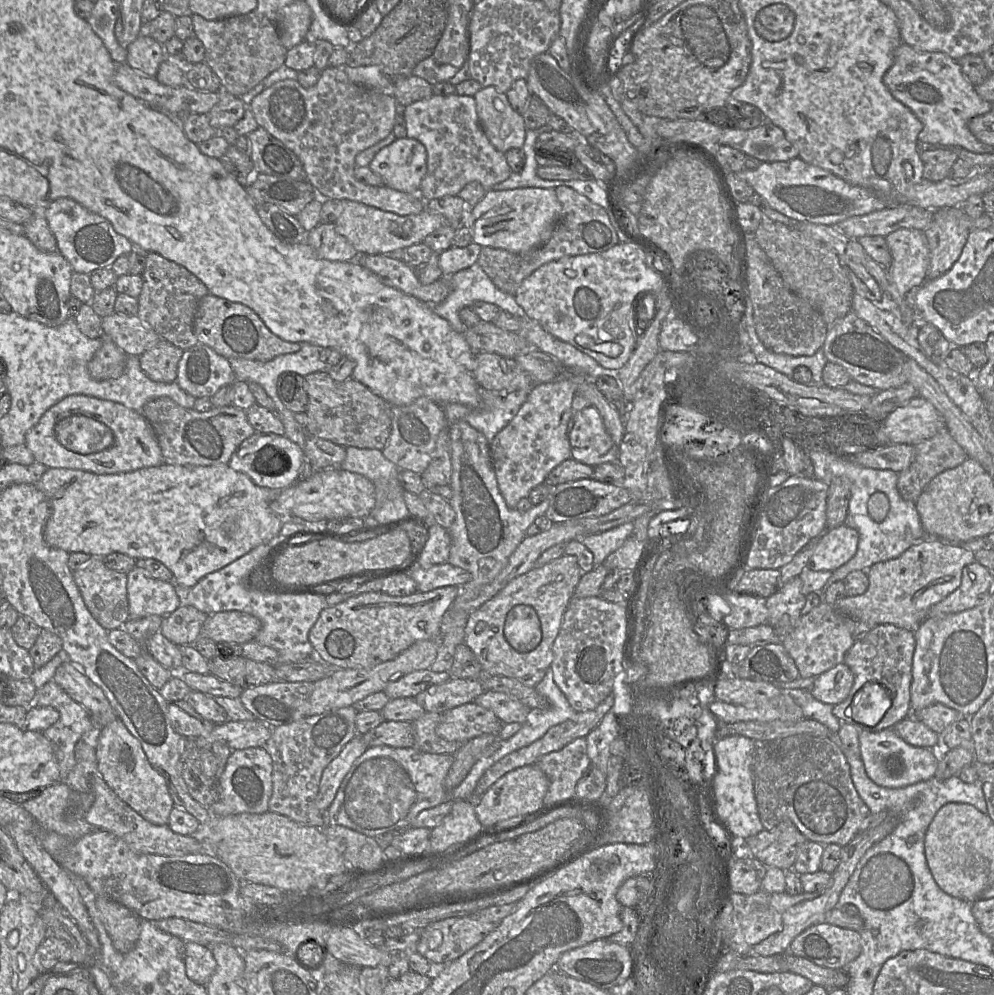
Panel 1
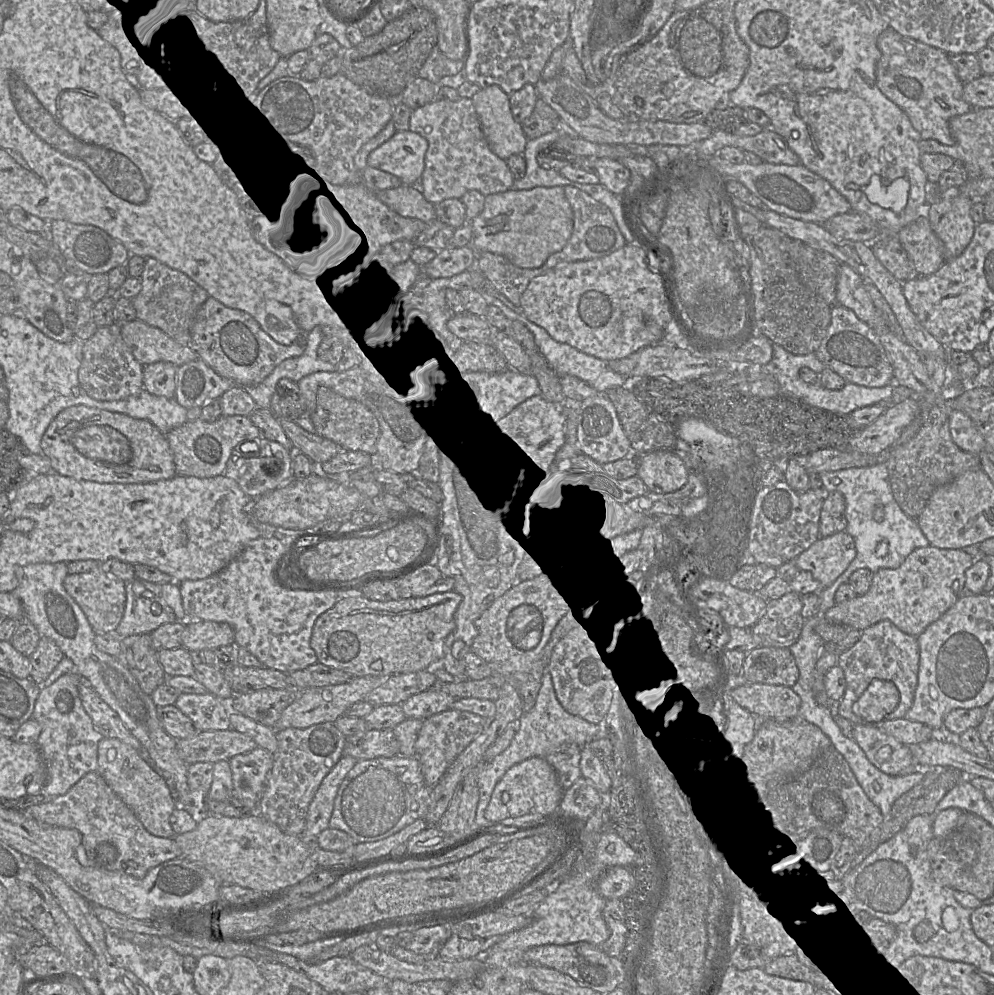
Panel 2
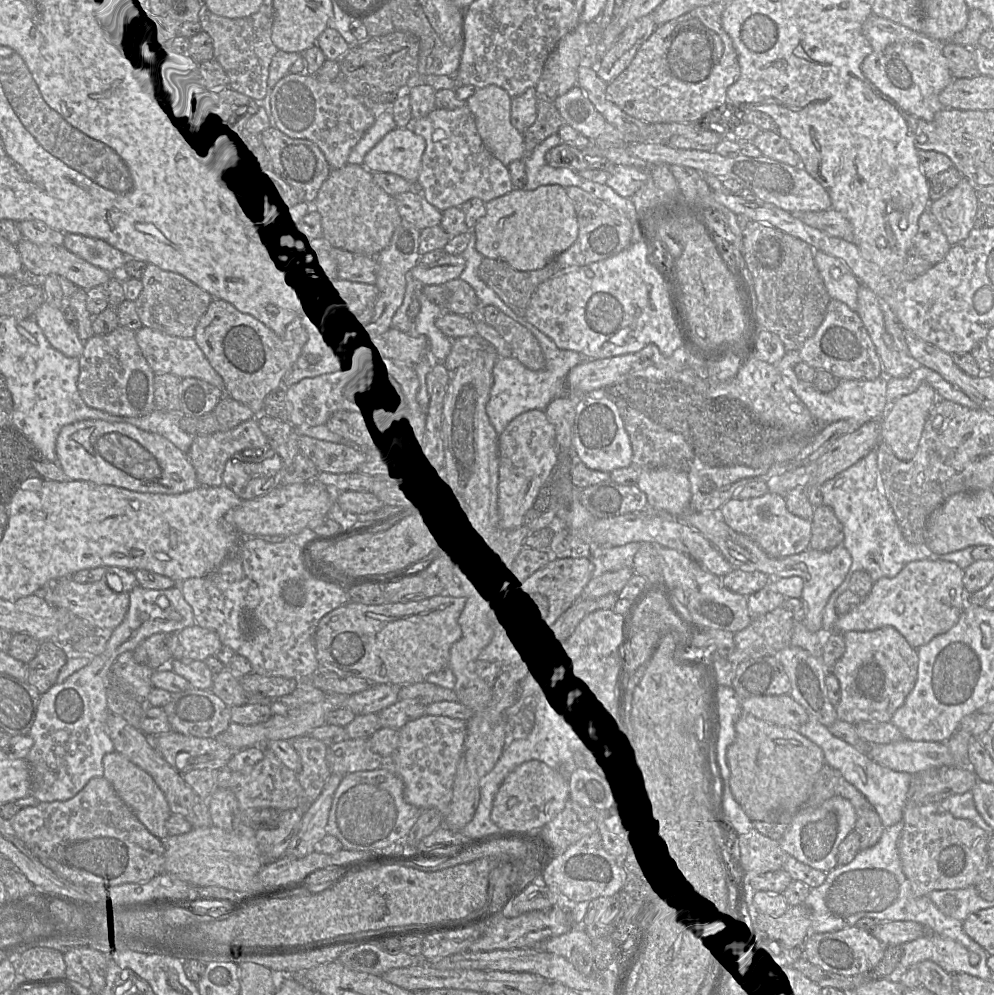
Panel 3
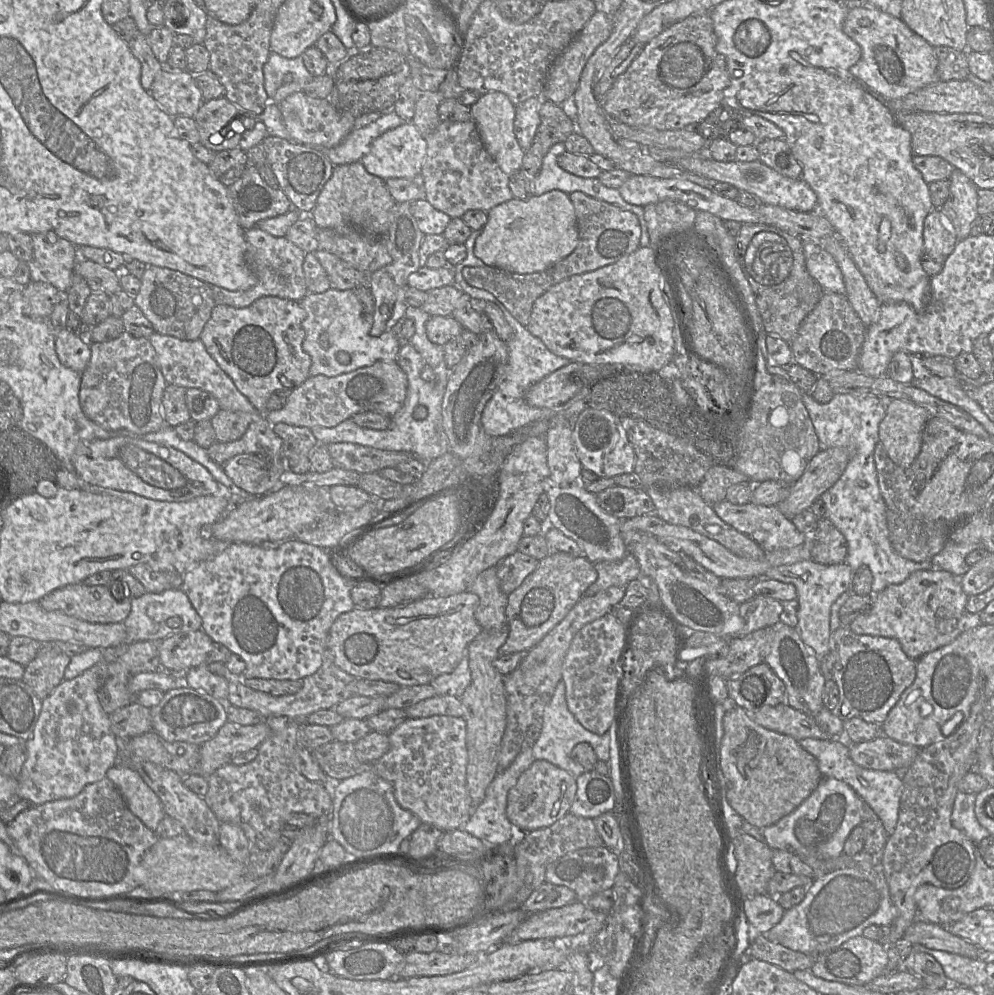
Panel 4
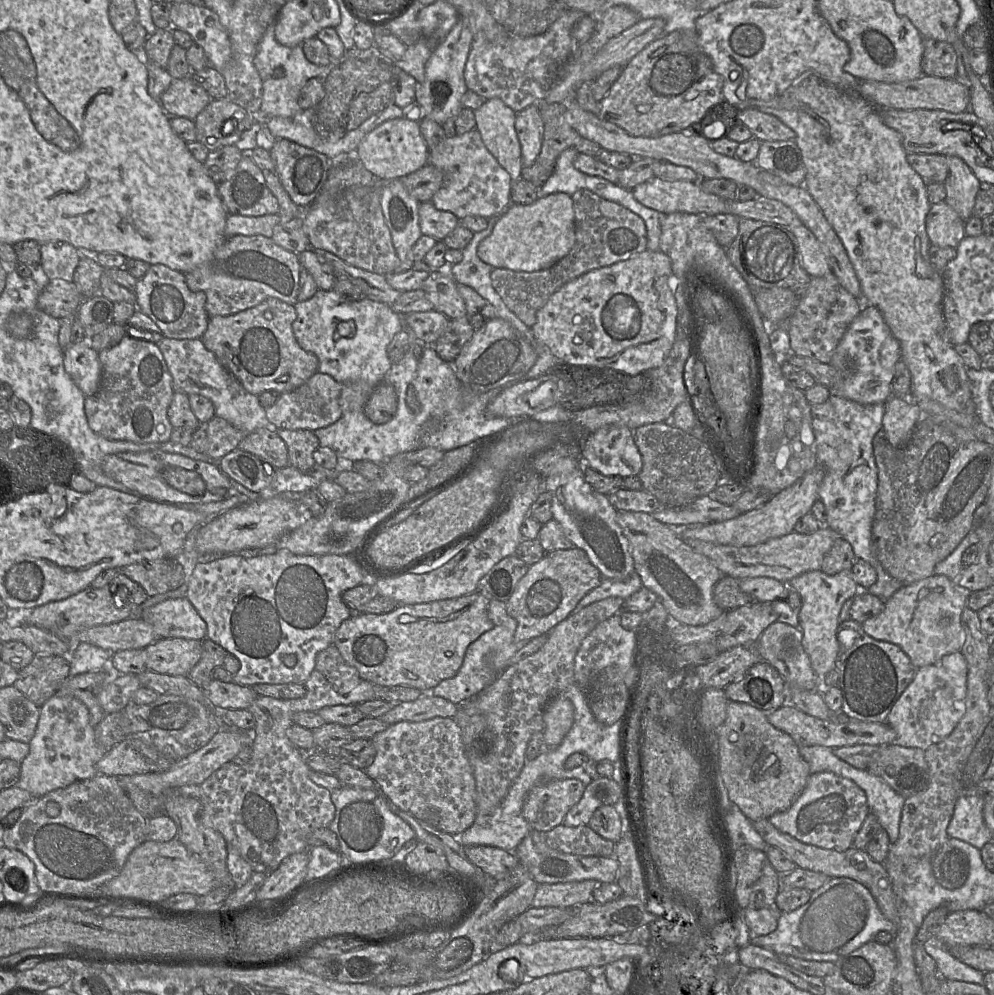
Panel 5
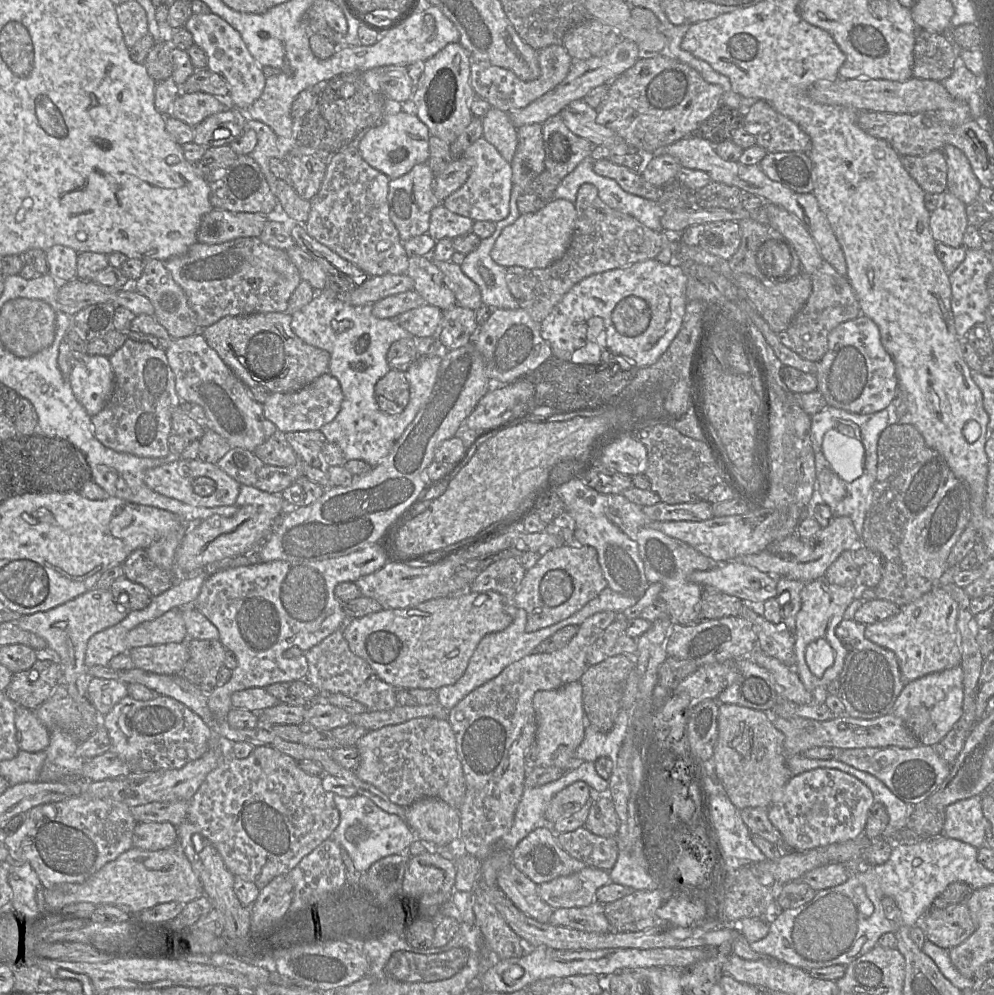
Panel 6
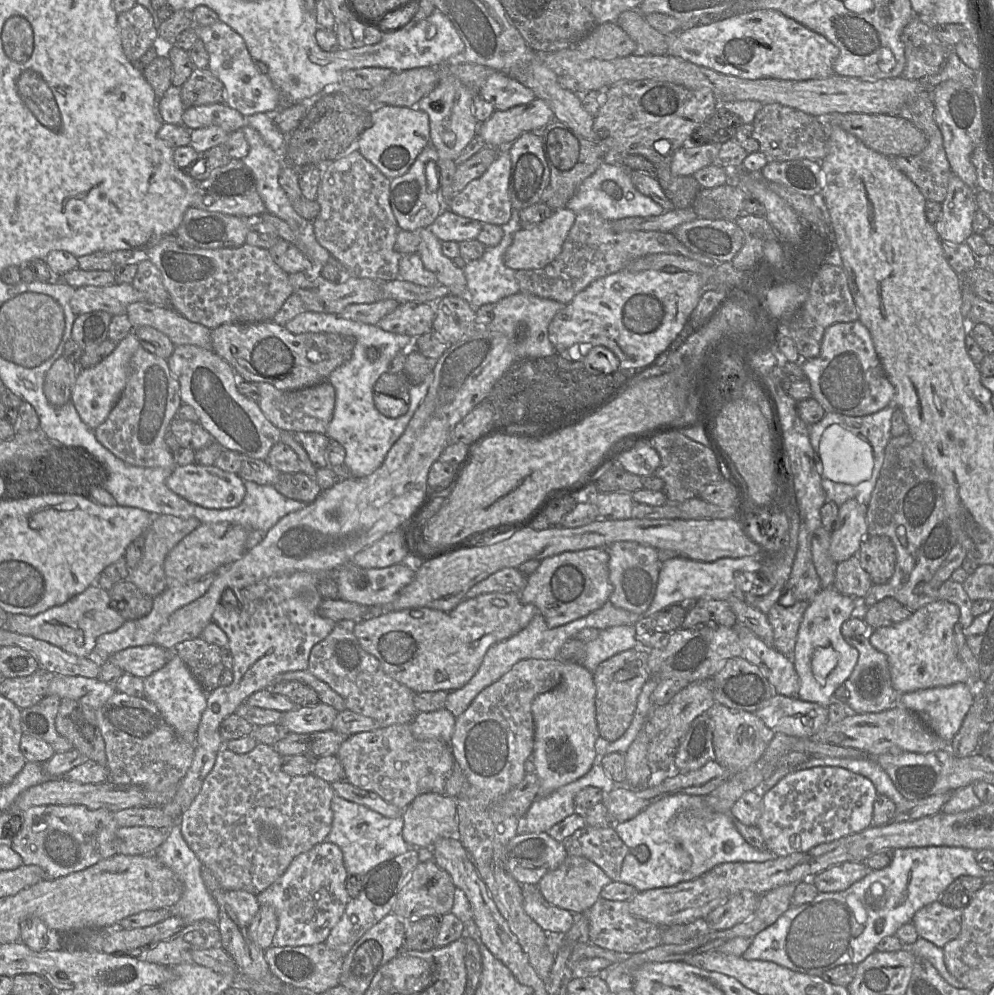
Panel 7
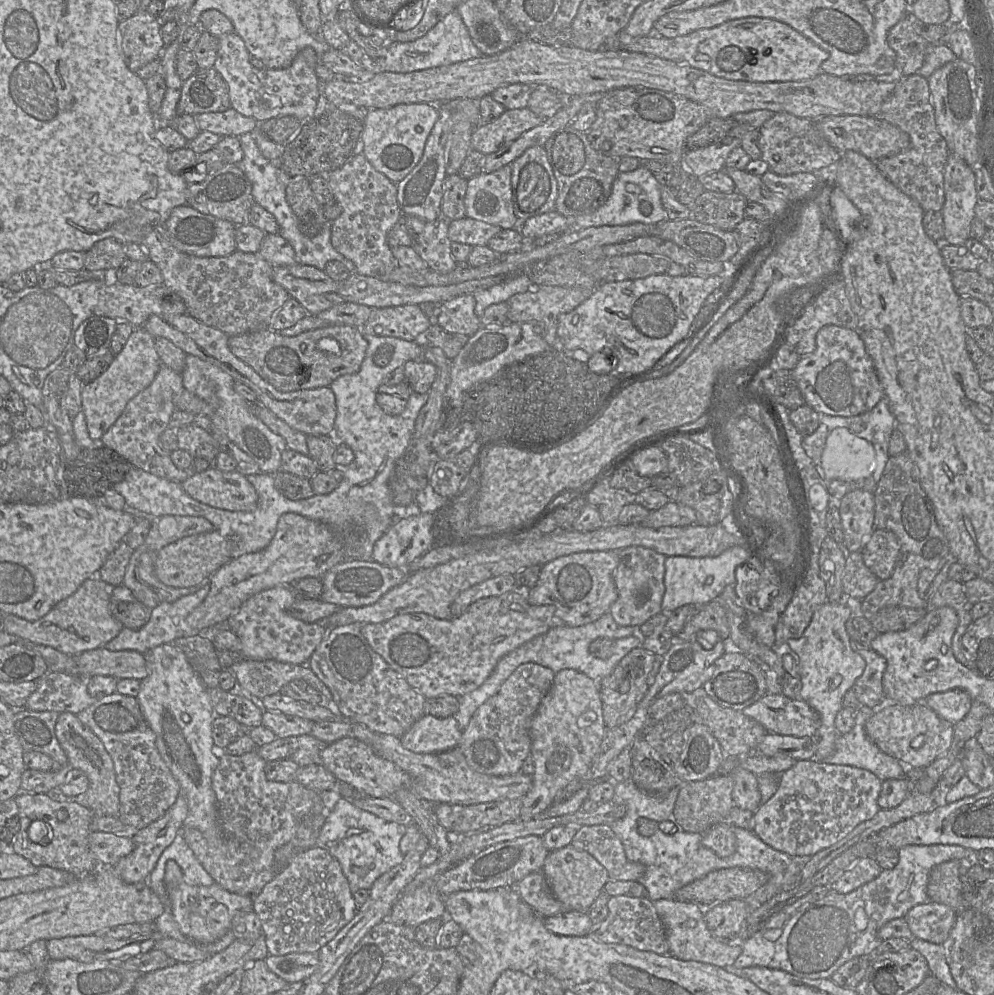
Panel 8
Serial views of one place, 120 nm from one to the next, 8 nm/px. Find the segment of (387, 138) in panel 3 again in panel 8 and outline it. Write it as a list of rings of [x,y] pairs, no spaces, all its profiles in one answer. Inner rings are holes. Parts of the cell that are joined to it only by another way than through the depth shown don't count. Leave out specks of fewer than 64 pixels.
[[[425,102],[368,109],[361,135],[362,151],[377,171],[397,184],[422,158],[426,141],[438,118],[438,106]]]

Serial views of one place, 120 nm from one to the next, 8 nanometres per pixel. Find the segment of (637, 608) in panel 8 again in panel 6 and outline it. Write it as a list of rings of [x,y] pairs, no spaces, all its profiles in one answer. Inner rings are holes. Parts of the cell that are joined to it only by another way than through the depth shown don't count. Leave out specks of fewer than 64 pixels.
[[[581,476],[573,477],[557,487],[556,493],[564,503],[564,510],[575,520],[574,543],[596,549],[603,576],[613,591],[640,599],[649,587],[638,544],[613,524],[605,515],[608,495],[588,486]]]

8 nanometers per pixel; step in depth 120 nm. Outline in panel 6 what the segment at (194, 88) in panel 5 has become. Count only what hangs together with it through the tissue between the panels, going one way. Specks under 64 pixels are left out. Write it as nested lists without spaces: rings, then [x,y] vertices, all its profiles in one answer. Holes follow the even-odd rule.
[[[183,92],[170,106],[169,116],[195,127],[205,118],[233,107],[228,101],[204,92]]]

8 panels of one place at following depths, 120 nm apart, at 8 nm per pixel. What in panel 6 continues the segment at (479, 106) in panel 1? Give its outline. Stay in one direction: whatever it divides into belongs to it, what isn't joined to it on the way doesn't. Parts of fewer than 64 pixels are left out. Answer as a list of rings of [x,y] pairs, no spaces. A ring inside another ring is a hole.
[[[491,107],[482,118],[483,136],[511,164],[517,145],[517,128],[512,124],[508,112]]]

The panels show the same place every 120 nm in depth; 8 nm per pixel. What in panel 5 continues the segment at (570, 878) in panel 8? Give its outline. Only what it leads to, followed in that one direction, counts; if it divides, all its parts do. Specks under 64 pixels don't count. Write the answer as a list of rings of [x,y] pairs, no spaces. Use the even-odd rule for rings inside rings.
[[[587,879],[555,884],[538,884],[533,897],[532,907],[571,908],[592,900],[592,892],[599,884],[596,880]]]

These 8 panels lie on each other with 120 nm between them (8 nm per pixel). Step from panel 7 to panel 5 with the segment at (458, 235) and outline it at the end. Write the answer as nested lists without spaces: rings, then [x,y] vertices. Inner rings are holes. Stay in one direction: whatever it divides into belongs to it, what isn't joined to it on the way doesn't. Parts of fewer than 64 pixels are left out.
[[[422,201],[418,208],[420,231],[423,235],[443,240],[461,221],[450,211],[438,210],[430,201]]]

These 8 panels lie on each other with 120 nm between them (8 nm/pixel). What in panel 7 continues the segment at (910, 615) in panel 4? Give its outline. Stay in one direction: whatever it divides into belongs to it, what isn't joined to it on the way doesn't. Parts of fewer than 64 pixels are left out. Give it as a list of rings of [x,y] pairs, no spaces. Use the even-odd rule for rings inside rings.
[[[936,600],[914,611],[902,622],[874,630],[870,643],[887,656],[892,685],[899,694],[970,683],[971,677],[959,657],[955,642],[954,628],[959,618],[960,609],[956,604]]]

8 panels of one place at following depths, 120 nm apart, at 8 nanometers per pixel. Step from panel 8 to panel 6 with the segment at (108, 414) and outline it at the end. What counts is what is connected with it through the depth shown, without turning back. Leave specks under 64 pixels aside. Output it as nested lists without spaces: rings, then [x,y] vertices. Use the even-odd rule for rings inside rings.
[[[75,353],[69,382],[75,398],[90,417],[107,404],[114,389],[114,378],[107,356]]]

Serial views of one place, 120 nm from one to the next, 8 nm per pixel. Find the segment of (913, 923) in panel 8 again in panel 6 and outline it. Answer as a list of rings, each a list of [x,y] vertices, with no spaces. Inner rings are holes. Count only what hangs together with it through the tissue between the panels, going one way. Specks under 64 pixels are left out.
[[[966,903],[945,909],[931,907],[920,926],[928,941],[947,950],[964,942],[976,929]]]

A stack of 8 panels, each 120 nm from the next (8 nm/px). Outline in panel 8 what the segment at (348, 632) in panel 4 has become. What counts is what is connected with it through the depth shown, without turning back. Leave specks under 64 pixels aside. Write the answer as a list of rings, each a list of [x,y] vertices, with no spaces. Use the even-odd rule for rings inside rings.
[[[514,589],[508,593],[499,596],[490,596],[486,598],[481,598],[474,603],[472,603],[464,613],[458,617],[453,617],[451,619],[438,619],[434,616],[425,614],[425,613],[409,613],[401,614],[389,619],[383,623],[368,623],[363,624],[361,627],[361,633],[371,646],[371,648],[379,654],[389,666],[395,670],[400,676],[402,676],[409,685],[421,693],[426,699],[442,696],[442,695],[451,695],[460,697],[481,686],[484,681],[490,676],[496,667],[498,661],[508,654],[509,652],[520,647],[524,643],[530,641],[534,637],[546,633],[551,627],[555,624],[560,624],[556,622],[555,619],[556,608],[552,605],[530,605],[527,602],[526,595],[524,592]]]

